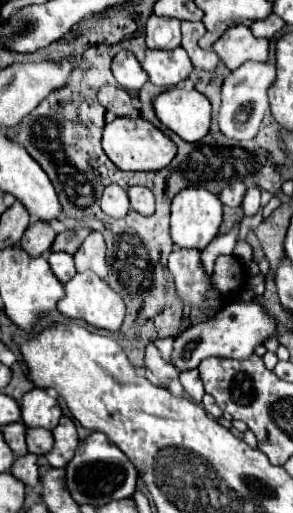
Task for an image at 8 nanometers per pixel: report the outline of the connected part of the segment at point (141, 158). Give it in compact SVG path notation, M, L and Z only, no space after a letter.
M115 118L103 130L103 150L121 170L159 170L165 168L177 152L177 146L159 128L143 118Z

